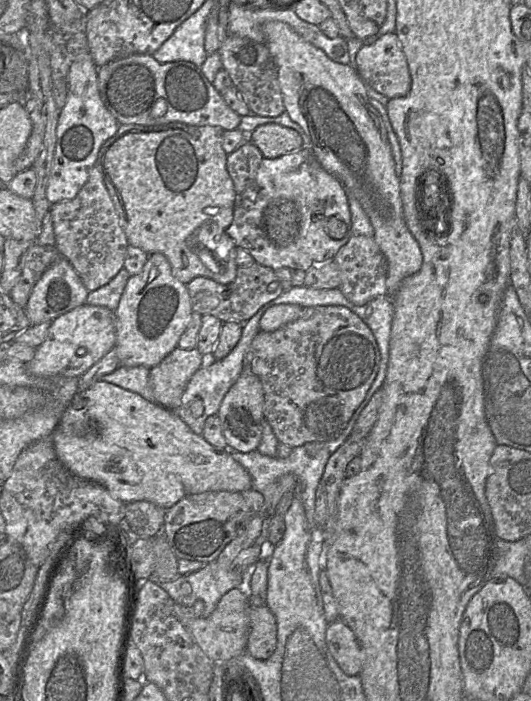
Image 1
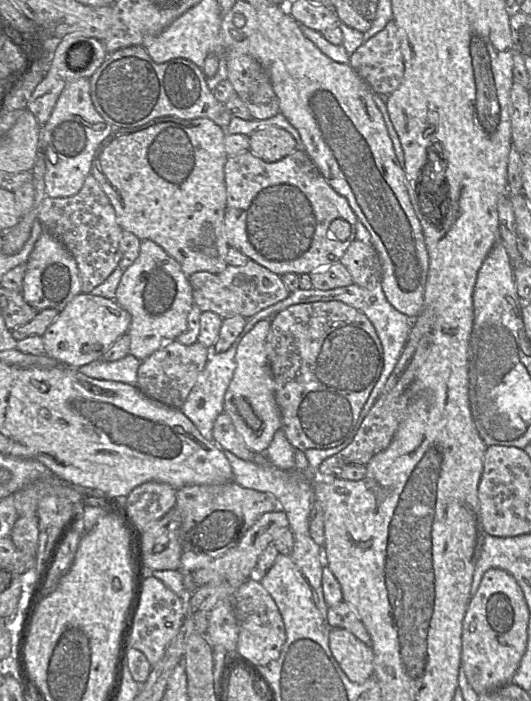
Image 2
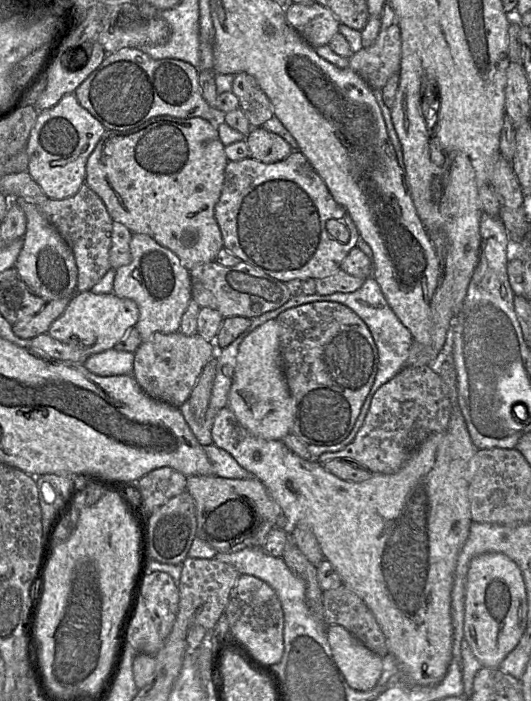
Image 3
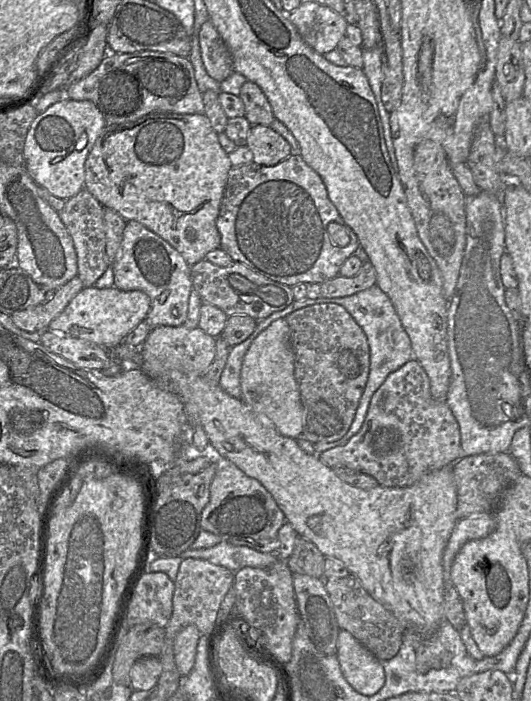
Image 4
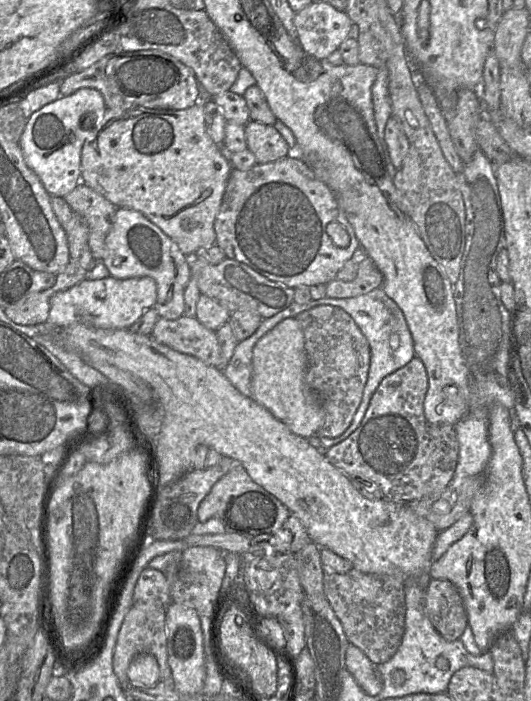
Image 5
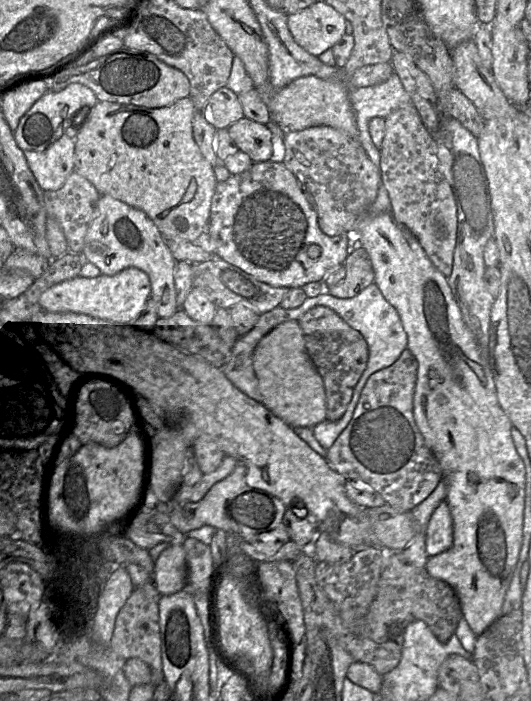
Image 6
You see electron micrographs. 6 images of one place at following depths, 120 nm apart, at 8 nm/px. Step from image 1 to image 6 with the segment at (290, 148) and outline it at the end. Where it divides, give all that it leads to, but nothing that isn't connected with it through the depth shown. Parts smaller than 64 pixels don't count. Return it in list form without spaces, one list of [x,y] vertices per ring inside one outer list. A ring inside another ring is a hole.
[[[243,117],[227,131],[238,149],[254,163],[272,161],[274,158],[273,135],[267,125]]]

